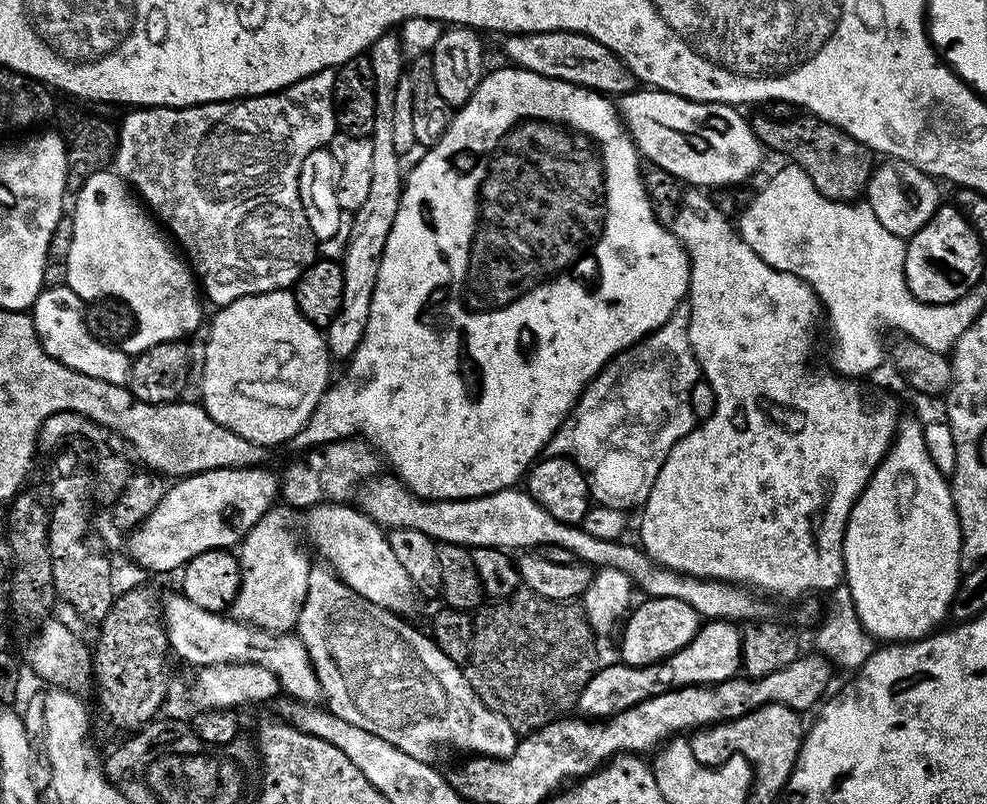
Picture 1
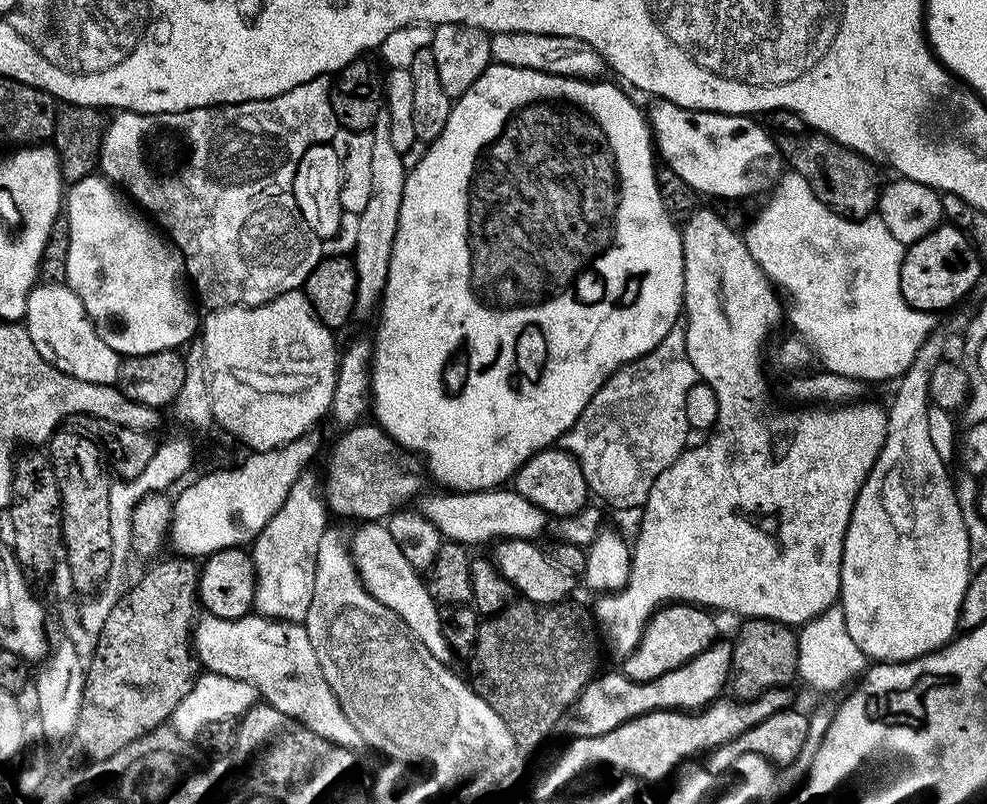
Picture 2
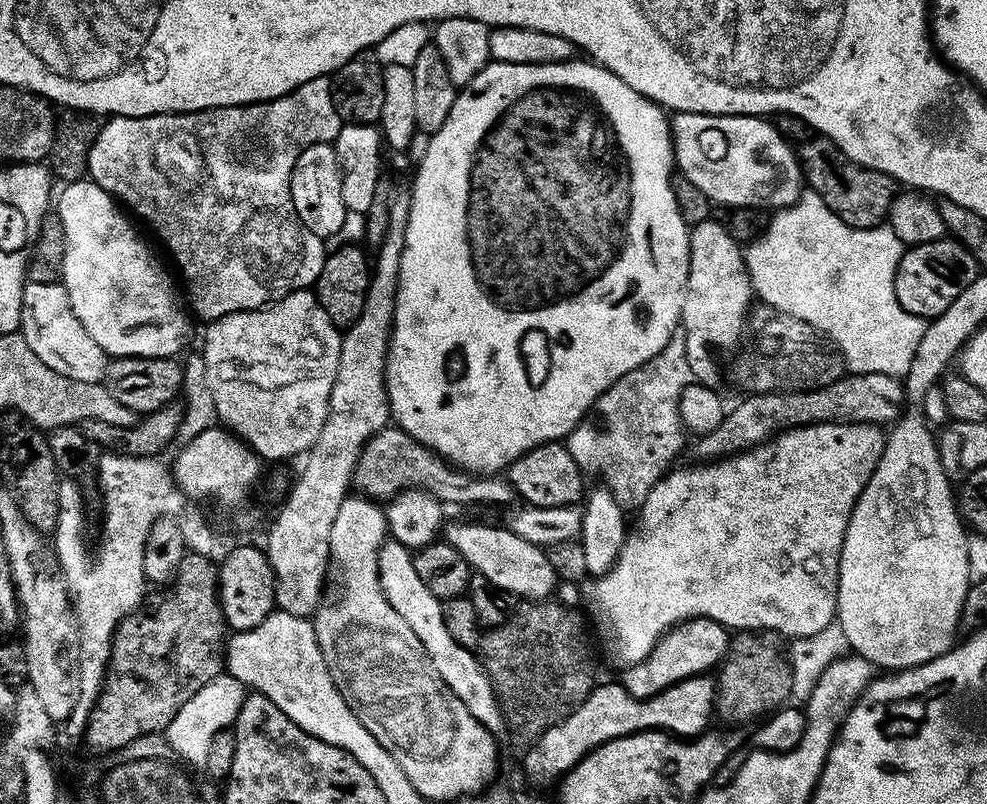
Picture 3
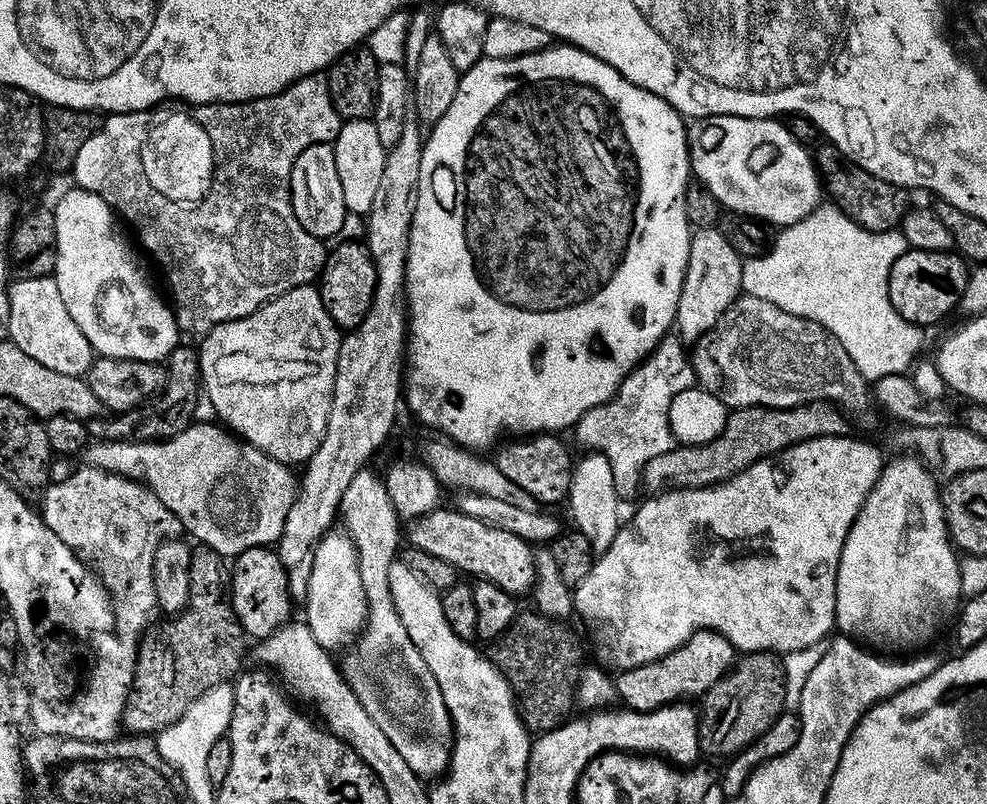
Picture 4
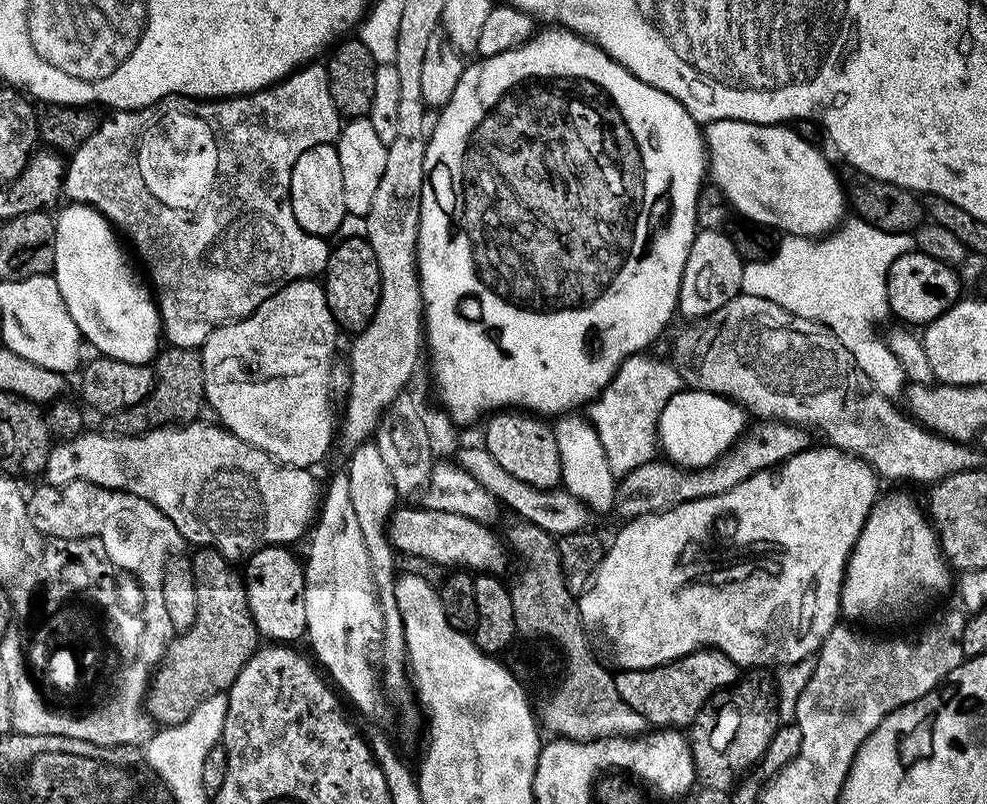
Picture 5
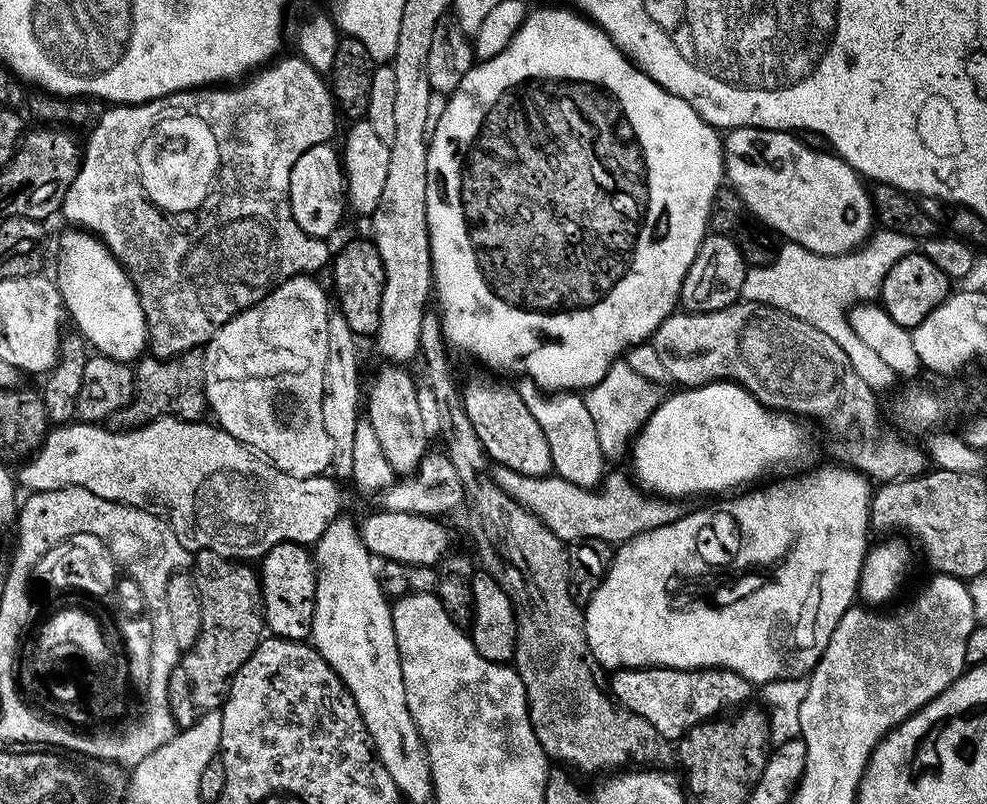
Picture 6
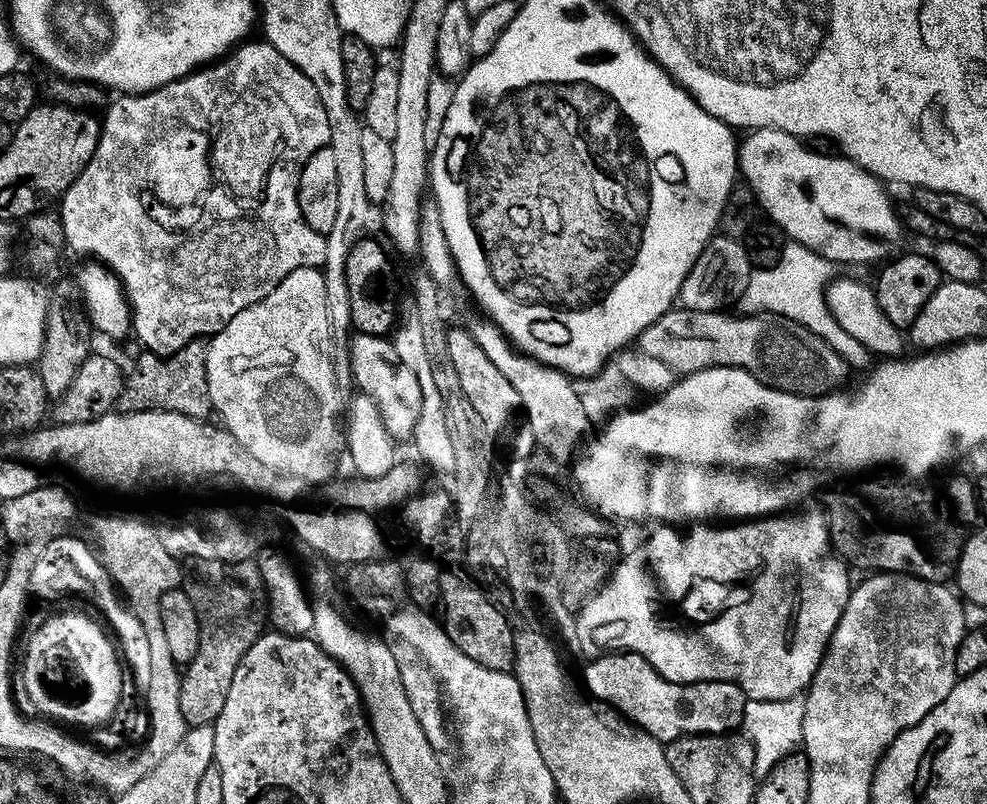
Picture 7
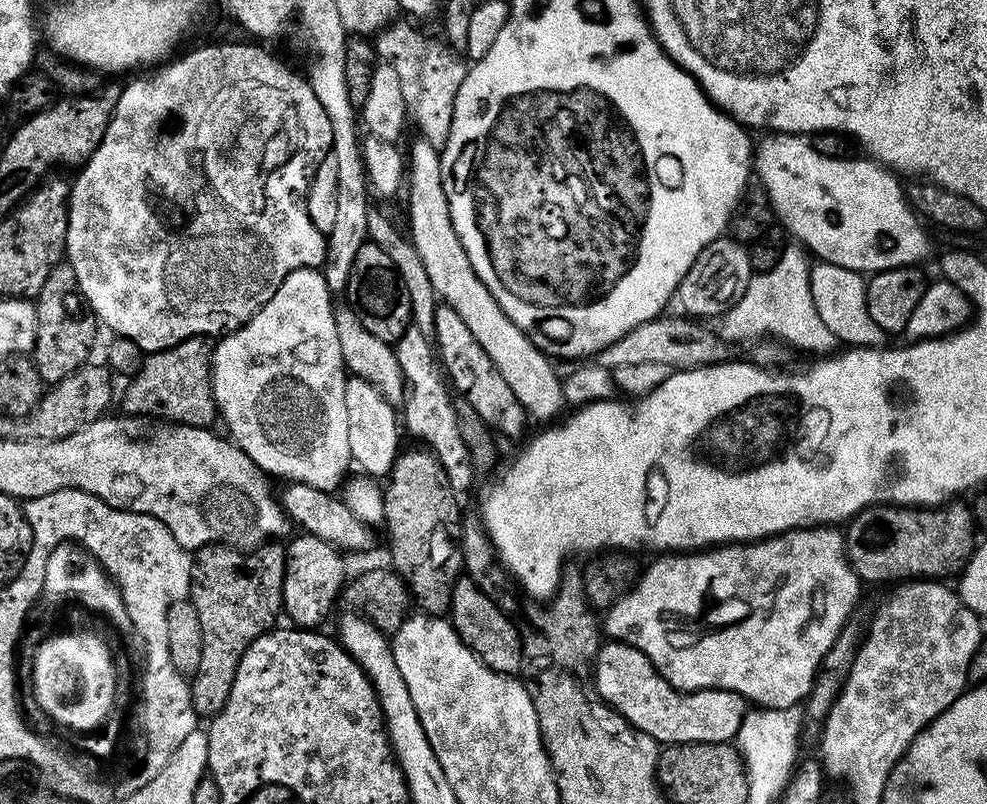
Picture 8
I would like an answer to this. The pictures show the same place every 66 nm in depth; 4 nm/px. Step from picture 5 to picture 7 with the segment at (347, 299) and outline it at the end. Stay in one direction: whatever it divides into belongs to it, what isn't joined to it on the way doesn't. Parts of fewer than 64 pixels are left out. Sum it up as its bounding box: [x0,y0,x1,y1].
[346,238,398,337]

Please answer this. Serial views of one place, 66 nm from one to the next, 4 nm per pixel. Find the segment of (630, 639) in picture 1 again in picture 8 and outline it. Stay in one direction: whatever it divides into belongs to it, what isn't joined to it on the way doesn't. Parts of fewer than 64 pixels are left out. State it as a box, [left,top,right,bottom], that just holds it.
[594,639,750,745]

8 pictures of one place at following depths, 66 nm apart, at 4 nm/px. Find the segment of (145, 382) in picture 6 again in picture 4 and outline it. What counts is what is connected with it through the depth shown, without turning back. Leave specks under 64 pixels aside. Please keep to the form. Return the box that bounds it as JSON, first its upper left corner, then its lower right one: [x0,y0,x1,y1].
[87,346,202,440]

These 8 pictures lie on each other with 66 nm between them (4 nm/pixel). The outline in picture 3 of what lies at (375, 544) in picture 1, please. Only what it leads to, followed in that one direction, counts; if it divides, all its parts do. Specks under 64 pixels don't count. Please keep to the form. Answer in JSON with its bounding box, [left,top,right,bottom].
[379,538,501,730]

